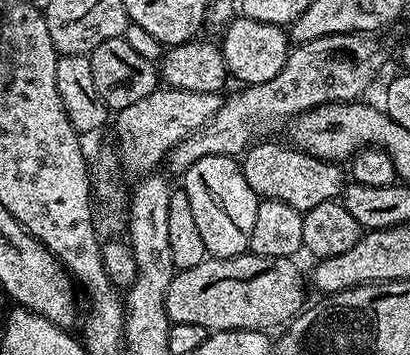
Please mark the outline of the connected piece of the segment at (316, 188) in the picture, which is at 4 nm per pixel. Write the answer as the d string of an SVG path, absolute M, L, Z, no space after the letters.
M264 139L253 144L243 154L242 168L246 183L265 201L290 203L290 207L307 211L318 203L337 200L344 192L346 173L335 161L323 161L291 144L279 145L276 139Z

